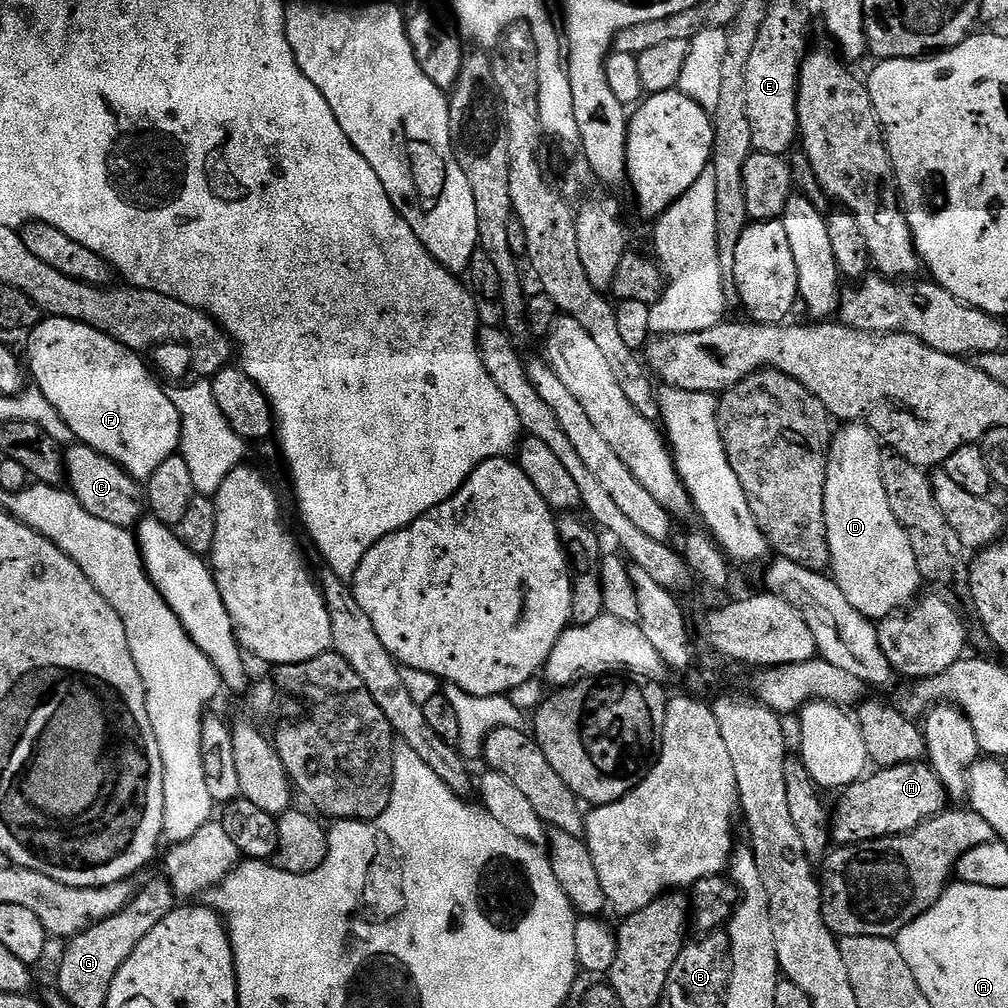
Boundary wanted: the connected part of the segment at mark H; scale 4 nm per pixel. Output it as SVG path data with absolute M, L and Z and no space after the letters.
M927 762L873 771L843 789L841 796L844 797L837 802L836 808L834 804L830 816L830 836L840 846L912 832L919 824L939 816L946 808L946 793L942 782Z

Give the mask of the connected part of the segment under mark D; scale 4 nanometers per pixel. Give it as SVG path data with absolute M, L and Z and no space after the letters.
M848 422L843 425L844 428L835 433L832 438L832 448L828 452L828 469L826 470L826 486L824 487L824 513L826 514L826 538L830 546L830 565L831 579L836 581L838 590L842 590L842 594L846 594L846 598L850 601L850 606L854 606L854 610L858 610L858 614L862 614L866 619L879 622L885 616L889 616L902 608L907 608L909 604L917 599L918 593L921 591L922 577L920 567L914 558L914 546L910 546L910 538L906 534L904 527L898 522L898 518L894 518L894 510L890 510L890 498L886 498L886 485L882 483L882 458L885 449L882 447L882 441L876 433L872 432L859 422Z

